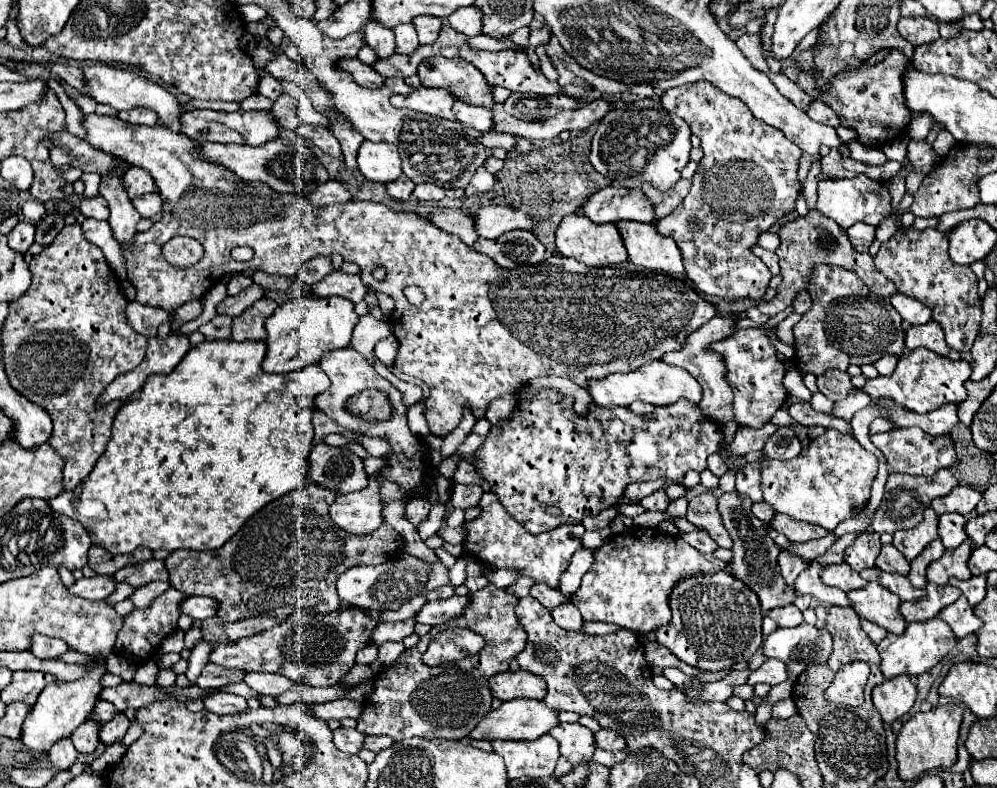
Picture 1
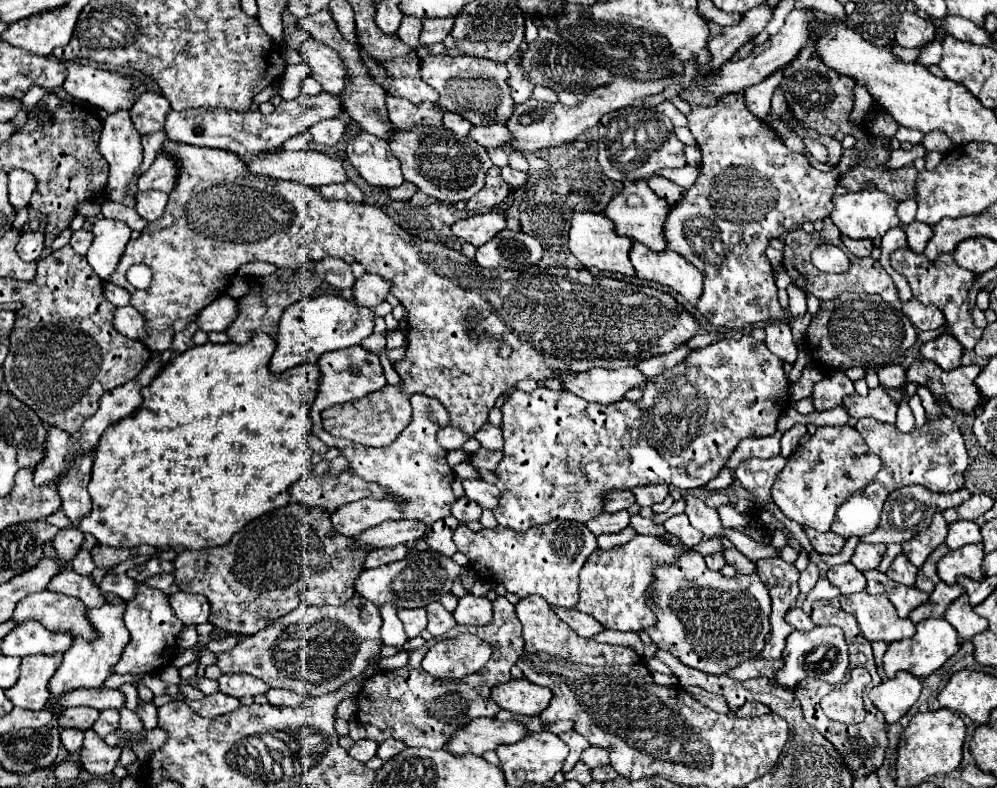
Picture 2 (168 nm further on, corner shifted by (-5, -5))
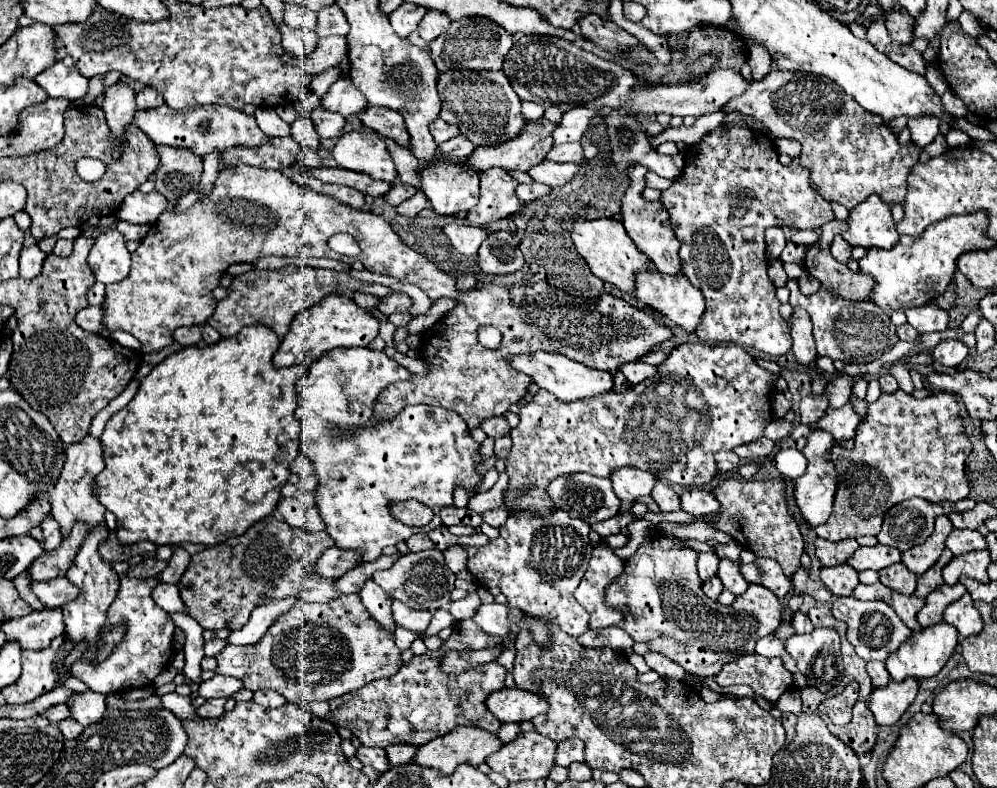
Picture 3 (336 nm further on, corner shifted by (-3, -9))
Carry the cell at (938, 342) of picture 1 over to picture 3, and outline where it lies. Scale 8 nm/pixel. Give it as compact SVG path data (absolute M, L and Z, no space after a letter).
M942 340L934 350L932 356L936 362L956 368L966 356L968 356L968 346L962 340Z

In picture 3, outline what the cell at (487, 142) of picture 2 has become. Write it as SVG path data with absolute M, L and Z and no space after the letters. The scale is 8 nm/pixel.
M460 134L460 136L456 136L456 138L448 140L448 142L442 142L438 146L438 150L440 150L440 156L442 158L448 158L448 160L464 160L464 158L468 158L472 154L474 144L470 144L470 140L466 140Z

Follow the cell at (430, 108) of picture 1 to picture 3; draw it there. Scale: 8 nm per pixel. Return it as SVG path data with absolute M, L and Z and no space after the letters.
M368 106L364 112L358 114L362 126L378 132L384 138L394 140L398 146L408 146L410 136L406 134L404 120L398 112L382 108L382 106Z

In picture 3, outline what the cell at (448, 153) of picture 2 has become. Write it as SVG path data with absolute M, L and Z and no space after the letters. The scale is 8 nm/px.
M438 160L422 168L420 180L436 214L456 216L478 204L478 174L464 170L460 162Z

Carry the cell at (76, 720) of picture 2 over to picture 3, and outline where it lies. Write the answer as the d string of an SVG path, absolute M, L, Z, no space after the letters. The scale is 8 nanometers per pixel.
M56 704L56 706L52 706L52 708L44 710L44 712L40 712L40 716L46 716L50 722L56 724L56 722L68 718L70 712L68 712L68 706L66 706L66 704Z

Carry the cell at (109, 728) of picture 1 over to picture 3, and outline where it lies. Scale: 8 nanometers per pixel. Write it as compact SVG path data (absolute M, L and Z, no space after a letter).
M86 690L86 692L78 692L76 696L70 696L66 706L70 708L74 720L78 720L82 726L90 726L92 722L98 722L104 716L106 696Z

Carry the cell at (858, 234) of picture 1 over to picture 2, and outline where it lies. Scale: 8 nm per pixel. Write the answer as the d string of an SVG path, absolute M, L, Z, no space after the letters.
M842 236L842 242L854 256L870 256L874 248L872 240L852 240L848 236Z

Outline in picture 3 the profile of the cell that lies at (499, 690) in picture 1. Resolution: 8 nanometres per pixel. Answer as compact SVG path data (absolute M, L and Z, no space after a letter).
M502 688L486 698L488 710L500 722L522 722L532 720L538 714L546 714L548 704L542 696L530 694L520 688Z

